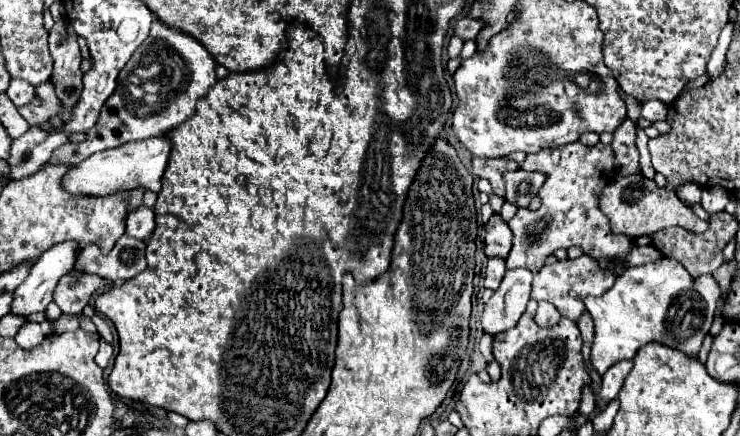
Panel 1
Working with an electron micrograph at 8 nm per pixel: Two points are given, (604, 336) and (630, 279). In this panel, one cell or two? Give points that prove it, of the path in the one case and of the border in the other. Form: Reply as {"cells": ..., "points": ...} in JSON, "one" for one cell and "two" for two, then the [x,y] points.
{"cells":"one","points":[[621,336]]}

